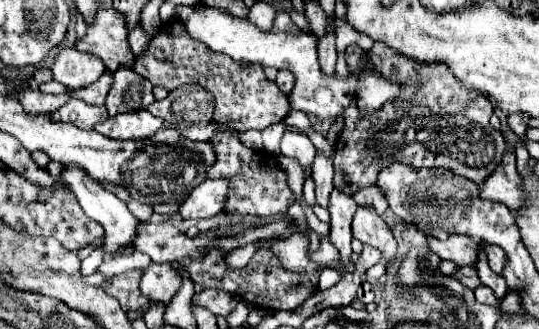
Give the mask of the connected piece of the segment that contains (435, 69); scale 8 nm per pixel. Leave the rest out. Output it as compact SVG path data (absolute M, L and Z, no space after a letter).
M375 41L369 49L369 55L373 55L373 63L381 67L383 75L389 75L389 79L397 79L399 83L413 83L413 79L425 79L425 87L421 87L421 95L413 99L413 103L387 103L381 111L373 115L357 115L357 107L349 107L345 111L345 125L335 145L335 187L339 187L343 193L355 193L363 187L375 185L377 171L381 167L387 167L393 161L401 161L413 167L445 167L451 169L455 175L467 177L475 183L483 183L493 171L503 163L505 155L505 137L501 131L495 131L489 125L489 117L493 113L493 105L489 99L473 89L467 89L445 63L419 63L417 59L411 59L407 55L401 55L393 49L389 49L385 43Z

